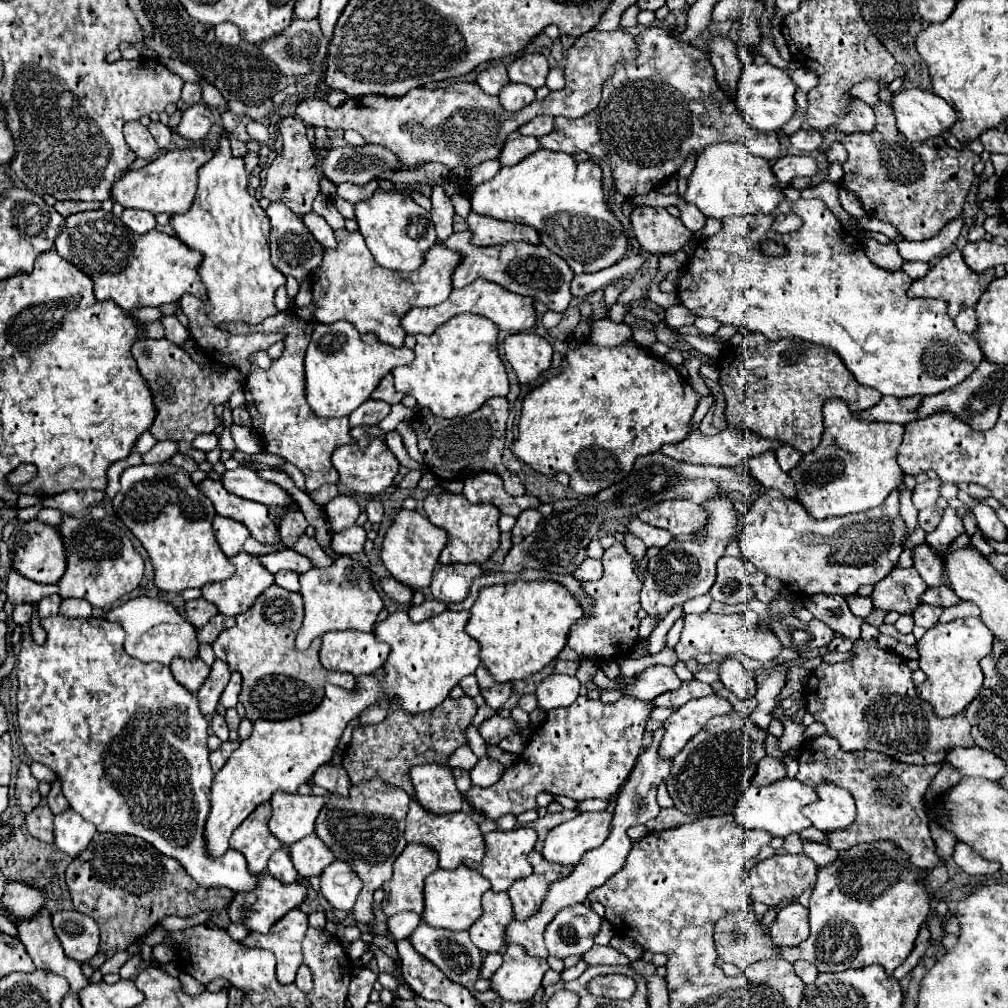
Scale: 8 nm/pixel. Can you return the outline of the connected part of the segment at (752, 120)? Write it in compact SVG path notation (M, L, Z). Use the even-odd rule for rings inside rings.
M769 63L765 65L749 65L743 69L743 75L739 78L734 102L741 111L743 119L757 131L779 131L797 109L797 103L793 99L797 85L793 83L791 75L783 69L777 69Z

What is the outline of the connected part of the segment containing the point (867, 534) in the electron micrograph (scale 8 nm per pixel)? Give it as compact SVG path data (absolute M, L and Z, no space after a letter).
M901 487L885 499L881 507L875 507L873 511L863 511L857 515L843 515L837 519L813 519L797 501L785 499L779 491L763 489L763 493L755 499L749 513L745 515L745 525L739 535L741 553L745 559L749 559L759 571L763 571L767 577L779 579L789 591L795 595L853 595L861 585L877 583L885 575L893 571L893 567L899 561L901 547L899 539L905 533L905 525L899 517L899 491Z

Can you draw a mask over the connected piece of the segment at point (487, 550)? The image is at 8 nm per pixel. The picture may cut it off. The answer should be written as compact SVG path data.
M429 493L425 497L425 513L429 521L441 529L447 531L449 541L439 557L441 563L485 563L493 549L499 547L499 517L501 511L493 503L471 503L465 499L465 495L453 495L453 493Z

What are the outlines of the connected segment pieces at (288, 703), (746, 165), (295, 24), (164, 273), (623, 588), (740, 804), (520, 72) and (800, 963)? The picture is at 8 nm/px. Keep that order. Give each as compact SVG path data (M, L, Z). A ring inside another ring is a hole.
M273 585L269 587L269 591L265 591L265 595L261 595L261 599L257 599L257 603L247 613L237 615L237 623L231 629L221 631L219 639L213 643L215 655L219 659L225 659L229 663L229 669L239 671L243 677L243 691L239 695L239 701L243 703L249 721L281 721L309 713L323 701L325 683L353 689L353 675L327 671L321 665L319 639L313 641L307 651L295 649L295 635L301 623L301 593L291 593Z
M715 143L701 151L697 159L697 167L689 175L689 185L685 191L685 201L699 207L699 211L705 217L731 217L731 215L751 215L751 213L765 213L769 215L781 201L783 201L781 187L777 187L777 179L769 167L769 161L757 155L751 155L751 151L745 145L739 143Z
M297 17L291 21L291 25L283 33L273 35L267 41L261 43L263 55L269 57L277 65L277 69L283 71L285 75L307 75L307 73L311 73L315 65L325 61L327 47L329 47L329 41L325 39L325 35L321 31L319 19L303 21L303 19L297 19Z
M103 209L83 211L67 217L65 229L55 239L55 249L63 259L67 259L93 279L95 297L99 301L111 299L125 311L175 303L185 293L207 297L205 285L197 275L201 253L185 247L177 237L169 237L157 229L149 231L147 235L129 233L121 219ZM113 251L127 255L125 263L115 259L111 255Z
M615 542L609 549L605 550L605 573L599 581L583 583L583 589L595 599L593 615L583 617L575 627L571 627L567 645L575 649L579 655L587 653L597 659L609 659L621 653L627 647L633 647L637 643L637 611L639 611L639 591L641 591L641 579L635 575L635 561L627 552L624 543Z
M785 777L765 787L749 785L739 797L733 815L745 829L765 829L773 837L787 837L789 833L801 833L805 827L811 825L811 821L805 821L801 809L813 801L817 801L817 793L813 791L813 787Z
M533 53L533 55L523 55L523 57L515 59L507 67L507 71L509 71L511 83L523 83L533 89L539 89L545 85L545 79L549 73L549 63L541 53Z
M800 959L793 963L793 968L795 975L797 975L805 985L811 985L811 983L817 979L818 972L812 963Z

